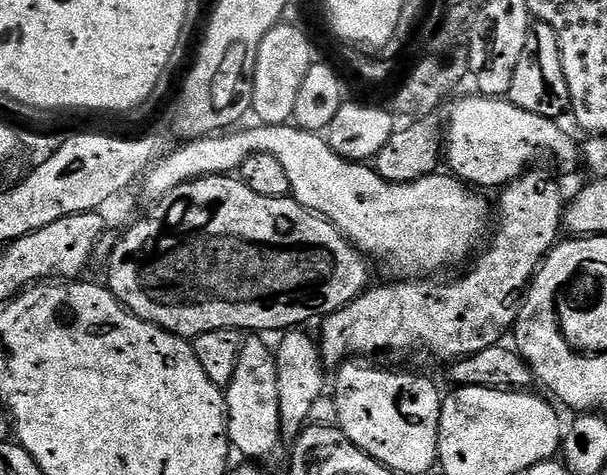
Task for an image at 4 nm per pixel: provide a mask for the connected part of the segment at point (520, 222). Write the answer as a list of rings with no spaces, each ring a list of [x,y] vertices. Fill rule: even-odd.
[[[540,166],[533,167],[514,182],[505,184],[499,196],[500,221],[497,224],[495,221],[492,241],[490,236],[487,241],[488,249],[484,253],[481,251],[471,261],[472,269],[465,276],[460,276],[457,280],[444,280],[441,284],[436,278],[408,278],[403,282],[392,282],[396,284],[384,284],[381,288],[372,286],[342,310],[323,317],[324,325],[318,331],[318,343],[325,365],[339,366],[349,358],[372,356],[391,344],[396,352],[425,348],[430,355],[448,360],[447,362],[455,362],[463,356],[473,356],[487,348],[497,347],[503,341],[500,339],[515,329],[516,319],[520,317],[520,306],[536,271],[544,257],[561,239],[566,207],[566,196],[560,193],[559,182],[550,173],[543,172]]]

